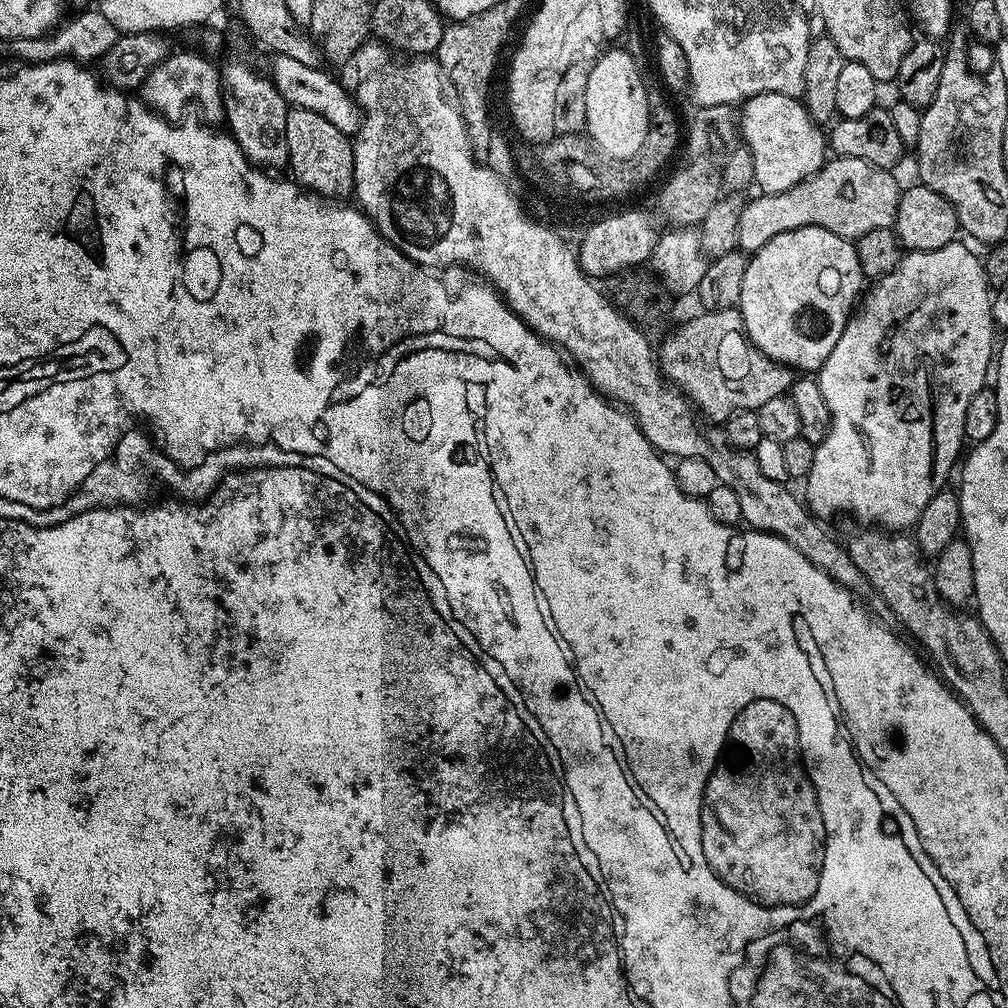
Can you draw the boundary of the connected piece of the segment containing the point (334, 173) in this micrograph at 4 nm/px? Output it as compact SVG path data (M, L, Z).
M289 107L286 114L286 141L289 146L287 167L292 168L291 179L295 180L301 189L311 190L321 198L348 198L353 195L356 186L353 141L345 132L338 130L338 126L326 122L326 118L322 118L322 114L314 114L314 110Z

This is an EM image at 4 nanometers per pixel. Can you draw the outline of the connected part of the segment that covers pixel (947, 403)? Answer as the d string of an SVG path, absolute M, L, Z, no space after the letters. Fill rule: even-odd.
M949 246L941 248L940 250L926 250L925 252L908 252L901 255L898 266L890 274L886 274L881 280L875 281L863 293L862 299L858 304L858 311L849 316L848 324L842 330L842 338L838 338L838 342L834 342L834 350L830 350L830 358L826 358L826 362L821 366L818 373L820 382L820 389L822 390L822 398L826 398L826 406L830 406L830 418L832 425L826 434L826 438L821 444L816 445L816 453L814 454L814 466L810 466L810 474L806 477L806 485L808 484L808 496L806 495L806 503L809 512L817 518L825 518L824 516L836 516L839 512L845 512L848 516L857 516L864 526L875 526L881 530L908 530L915 525L916 521L920 519L922 510L926 510L926 506L930 502L930 498L934 498L934 494L938 494L947 484L948 475L952 472L952 467L956 464L956 459L960 456L960 447L966 444L966 437L964 435L964 423L966 422L966 406L970 406L970 398L974 398L974 394L978 394L978 390L982 390L988 383L988 367L992 364L992 343L996 340L998 329L992 323L992 297L993 293L988 292L990 281L985 265L982 260L979 260L974 253L968 248L956 248L957 246Z

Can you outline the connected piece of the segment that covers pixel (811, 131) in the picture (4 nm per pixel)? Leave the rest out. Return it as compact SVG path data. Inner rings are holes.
M763 92L748 97L738 112L739 130L744 135L742 144L753 155L754 184L761 193L790 190L826 163L825 133L795 96Z

